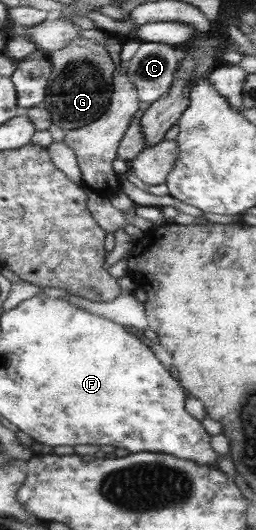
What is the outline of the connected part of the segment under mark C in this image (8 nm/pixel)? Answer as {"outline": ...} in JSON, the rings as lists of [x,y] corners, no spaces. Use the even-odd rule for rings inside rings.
{"outline":[[[144,43],[128,62],[128,76],[137,84],[142,102],[152,104],[173,86],[182,61],[175,46]]]}

